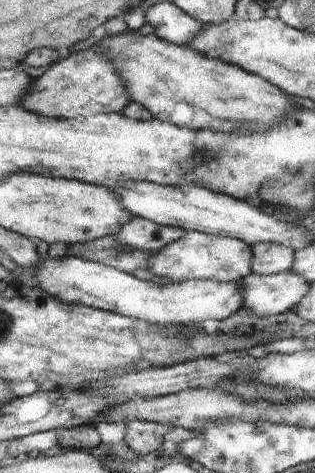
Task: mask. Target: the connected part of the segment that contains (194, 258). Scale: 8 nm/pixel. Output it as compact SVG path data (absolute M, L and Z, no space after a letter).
M195 230L174 244L153 254L149 260L149 269L157 276L157 281L179 283L185 280L215 280L216 282L237 282L252 273L252 246L244 241Z

